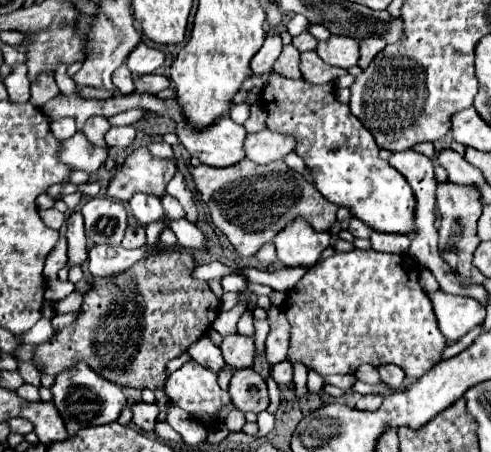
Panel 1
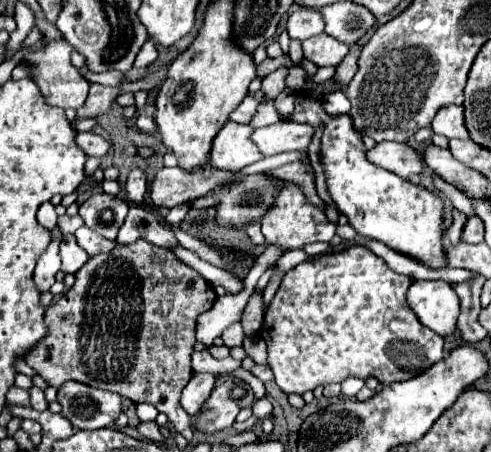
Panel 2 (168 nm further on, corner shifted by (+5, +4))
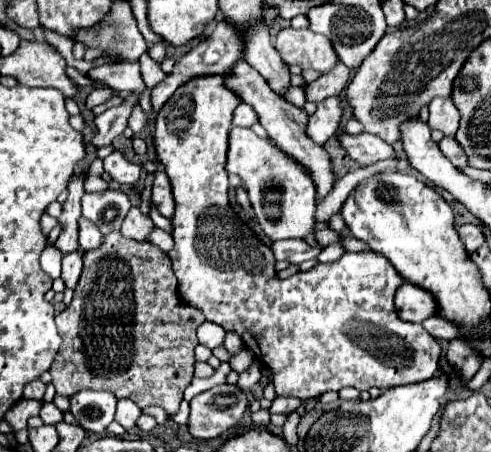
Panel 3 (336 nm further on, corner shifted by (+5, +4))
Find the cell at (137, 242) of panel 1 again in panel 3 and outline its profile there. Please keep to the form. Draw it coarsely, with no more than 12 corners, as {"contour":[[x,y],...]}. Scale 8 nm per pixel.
{"contour":[[136,206],[122,222],[122,236],[146,240],[154,224]]}

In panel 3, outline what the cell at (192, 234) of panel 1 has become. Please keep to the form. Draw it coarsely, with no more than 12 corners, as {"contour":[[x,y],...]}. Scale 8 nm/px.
{"contour":[[118,150],[104,158],[104,170],[118,184],[134,184],[140,166]]}

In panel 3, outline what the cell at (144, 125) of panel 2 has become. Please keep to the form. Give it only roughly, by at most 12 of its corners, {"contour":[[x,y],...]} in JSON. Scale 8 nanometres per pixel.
{"contour":[[148,54],[140,56],[142,78],[152,90],[164,80],[160,64]]}

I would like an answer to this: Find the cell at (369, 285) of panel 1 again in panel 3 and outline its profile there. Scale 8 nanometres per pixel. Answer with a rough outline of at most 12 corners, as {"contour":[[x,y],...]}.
{"contour":[[222,76],[178,88],[154,150],[178,300],[278,396],[436,376],[372,250],[286,280],[232,210]]}

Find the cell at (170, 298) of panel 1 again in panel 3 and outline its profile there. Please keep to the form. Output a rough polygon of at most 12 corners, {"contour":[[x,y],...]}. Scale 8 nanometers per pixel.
{"contour":[[106,234],[84,252],[60,396],[176,414],[204,314],[170,258]]}

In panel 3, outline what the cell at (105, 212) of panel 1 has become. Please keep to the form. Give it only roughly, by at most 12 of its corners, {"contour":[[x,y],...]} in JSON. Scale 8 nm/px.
{"contour":[[106,190],[82,196],[82,216],[104,236],[120,230],[132,204]]}

